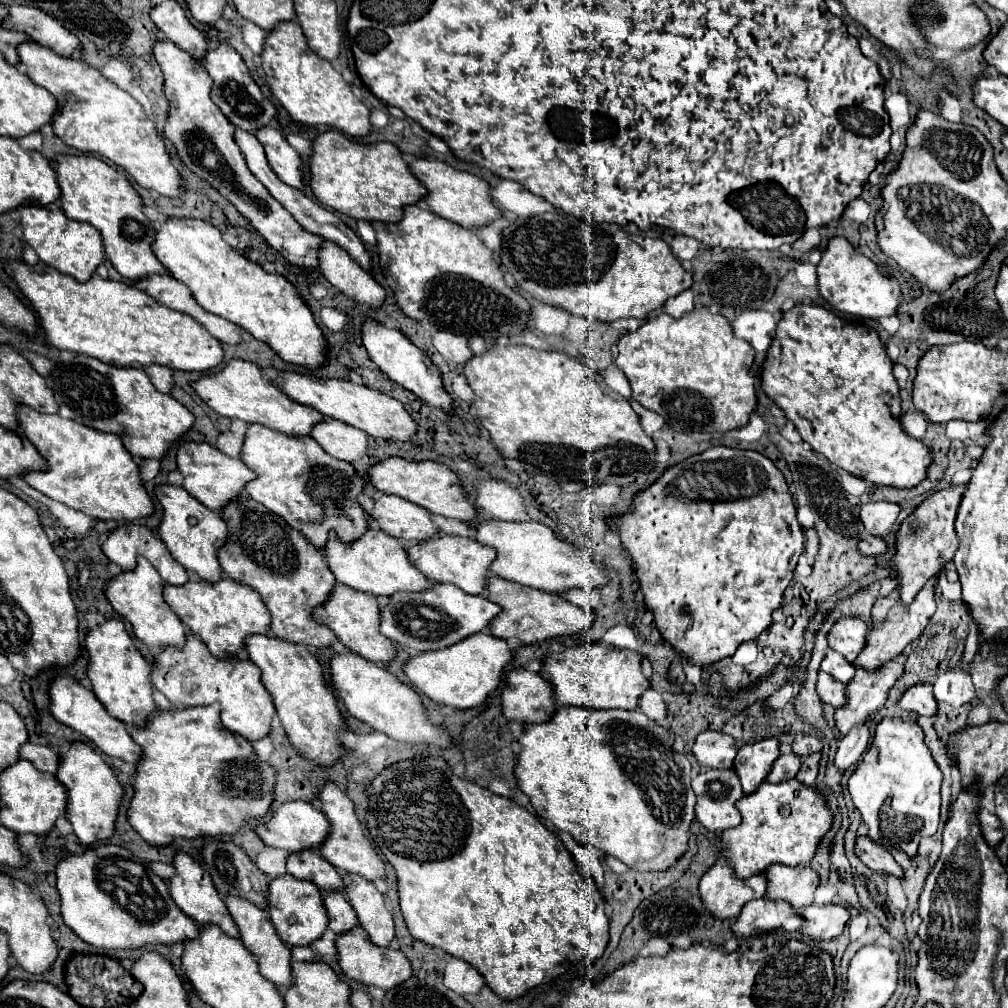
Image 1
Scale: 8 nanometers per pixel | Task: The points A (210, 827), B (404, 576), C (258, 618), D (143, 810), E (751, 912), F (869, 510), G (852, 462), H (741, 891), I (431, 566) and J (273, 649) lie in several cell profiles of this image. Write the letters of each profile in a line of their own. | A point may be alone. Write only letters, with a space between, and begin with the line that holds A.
A D
B
C
E
F
G
H
I
J

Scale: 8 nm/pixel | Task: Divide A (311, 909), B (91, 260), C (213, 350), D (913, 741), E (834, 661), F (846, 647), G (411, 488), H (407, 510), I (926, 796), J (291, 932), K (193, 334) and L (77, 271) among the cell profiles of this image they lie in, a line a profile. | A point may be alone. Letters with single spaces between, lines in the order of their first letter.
A J
B L
C K
D I
E
F
G
H

